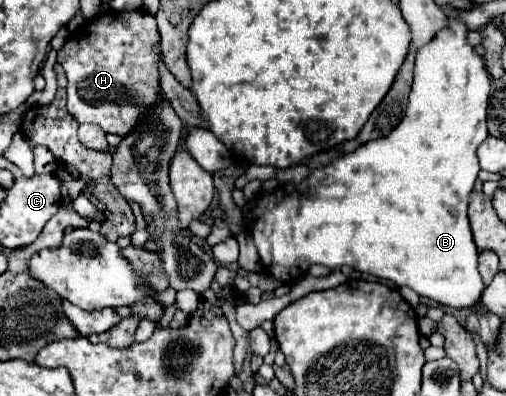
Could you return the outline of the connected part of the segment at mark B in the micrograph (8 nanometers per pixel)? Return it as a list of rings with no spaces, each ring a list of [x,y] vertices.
[[[448,16],[448,22],[450,26],[446,30],[438,32],[430,44],[416,52],[414,84],[404,120],[386,138],[370,140],[354,152],[310,170],[310,176],[300,184],[288,184],[260,196],[260,210],[260,198],[246,202],[242,216],[250,226],[260,264],[276,280],[284,284],[300,280],[312,264],[322,264],[330,270],[352,266],[358,272],[408,286],[416,294],[452,308],[470,308],[480,300],[484,284],[478,274],[478,252],[472,240],[466,206],[480,170],[476,148],[488,136],[486,106],[490,78],[482,58],[466,42],[468,28],[452,16]]]

